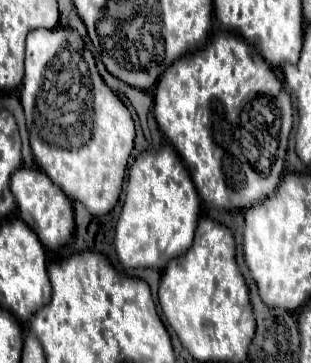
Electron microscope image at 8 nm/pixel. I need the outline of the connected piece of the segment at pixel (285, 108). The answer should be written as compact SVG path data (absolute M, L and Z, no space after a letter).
M230 32L220 34L198 52L178 58L174 66L168 66L164 70L162 78L156 84L154 116L156 120L160 120L160 130L168 136L168 140L174 144L178 154L184 158L202 200L216 208L228 208L228 210L248 208L256 204L260 198L270 196L280 182L282 164L274 166L272 172L268 174L258 174L244 158L240 148L242 112L244 112L244 120L266 122L266 134L284 134L284 136L290 134L292 128L290 94L284 90L282 82L276 78L268 62L264 62L262 54L258 54L258 50L254 50L254 46L250 46L244 38Z

